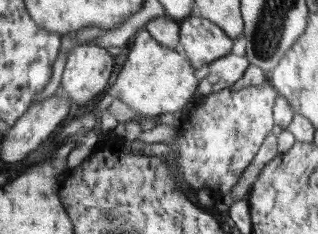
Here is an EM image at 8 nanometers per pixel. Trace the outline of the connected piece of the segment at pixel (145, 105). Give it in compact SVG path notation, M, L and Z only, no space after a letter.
M145 28L137 31L131 43L125 64L107 94L123 101L144 117L183 111L197 93L200 82L185 53L179 52L177 48L171 49L161 45Z

